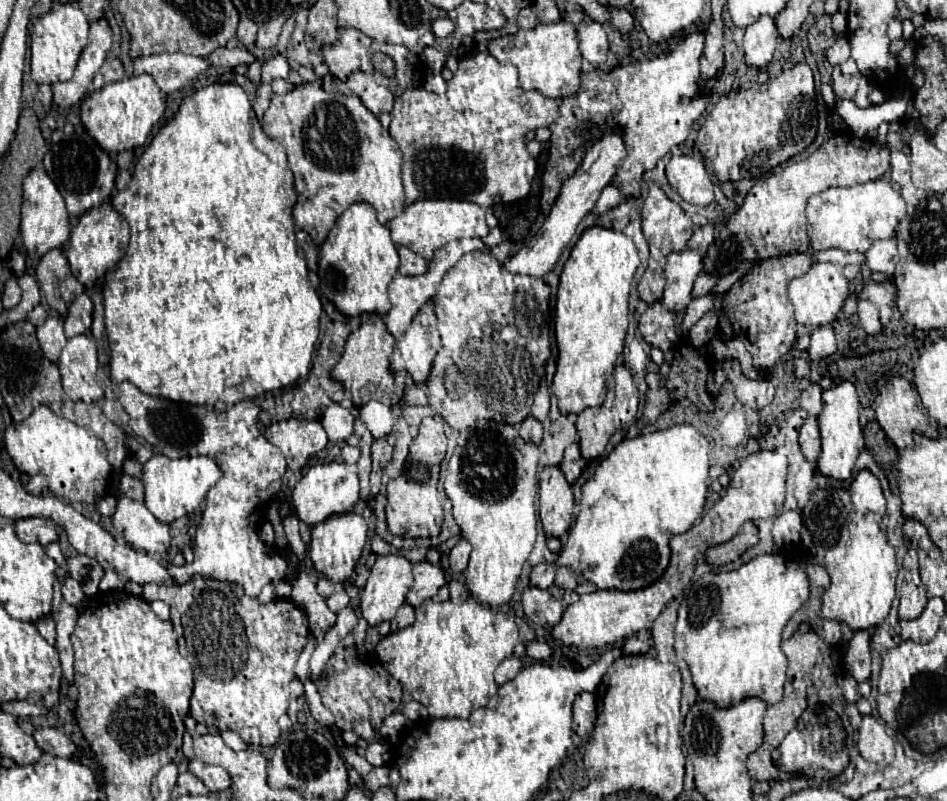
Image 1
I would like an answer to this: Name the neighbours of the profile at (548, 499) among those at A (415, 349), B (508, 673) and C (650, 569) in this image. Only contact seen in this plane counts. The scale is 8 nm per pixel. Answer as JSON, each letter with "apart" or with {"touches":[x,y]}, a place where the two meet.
{"A":"apart","B":"apart","C":{"touches":[570,526]}}

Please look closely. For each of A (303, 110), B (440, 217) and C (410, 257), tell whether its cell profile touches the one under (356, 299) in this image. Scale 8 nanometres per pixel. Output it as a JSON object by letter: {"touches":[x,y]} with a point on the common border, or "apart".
{"A":{"touches":[348,208]},"B":{"touches":[390,236]},"C":{"touches":[398,258]}}

